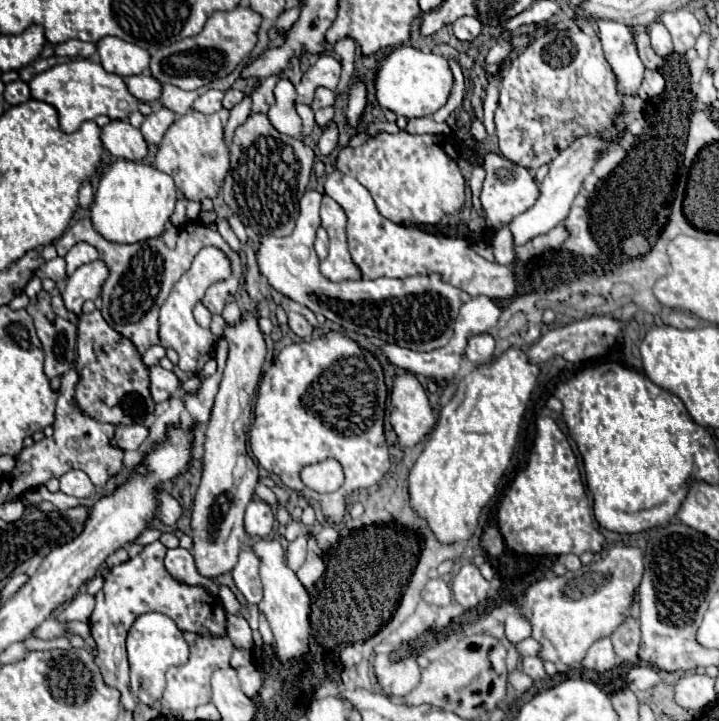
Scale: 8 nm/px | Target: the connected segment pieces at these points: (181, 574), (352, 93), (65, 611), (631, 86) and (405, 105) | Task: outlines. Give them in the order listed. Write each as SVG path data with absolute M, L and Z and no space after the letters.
M167 549L165 555L165 569L169 571L171 577L175 577L181 583L193 585L193 587L203 587L207 593L213 593L215 597L219 595L219 587L215 585L215 581L205 579L197 573L195 563L193 563L193 555L187 549Z
M355 83L351 89L349 89L349 107L347 107L347 123L349 125L357 125L359 123L359 117L365 109L365 85L363 83Z
M77 593L63 609L59 609L59 621L71 623L71 621L83 621L87 623L95 607L95 599L87 593Z
M597 21L597 25L605 57L611 63L619 83L619 91L625 95L635 95L643 77L643 63L637 55L631 29L615 21Z
M401 45L377 61L375 71L375 97L385 109L405 117L427 117L441 109L449 97L453 75L445 57L423 53L415 47Z

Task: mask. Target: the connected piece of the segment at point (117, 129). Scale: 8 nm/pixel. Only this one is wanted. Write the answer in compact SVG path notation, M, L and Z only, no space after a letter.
M111 121L101 129L103 147L127 161L141 161L147 155L147 143L139 129L127 121Z

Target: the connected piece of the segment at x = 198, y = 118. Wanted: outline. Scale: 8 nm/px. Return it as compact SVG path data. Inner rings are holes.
M227 109L211 115L189 111L187 115L175 119L159 145L155 167L173 177L177 189L181 189L183 195L191 201L201 201L205 197L213 199L219 193L221 183L229 171L229 149L223 141L223 127L227 123L227 117Z

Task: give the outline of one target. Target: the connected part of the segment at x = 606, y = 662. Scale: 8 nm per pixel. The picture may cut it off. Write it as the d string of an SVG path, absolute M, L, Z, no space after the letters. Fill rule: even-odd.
M609 637L595 641L583 659L583 667L595 669L595 671L607 671L615 667L615 663L617 663L617 655L613 651L613 643Z

